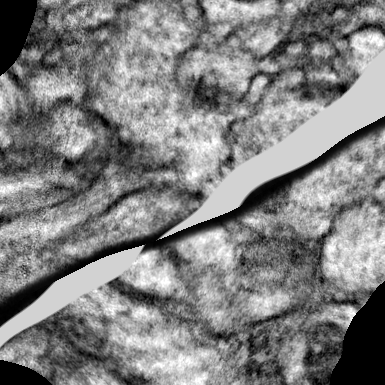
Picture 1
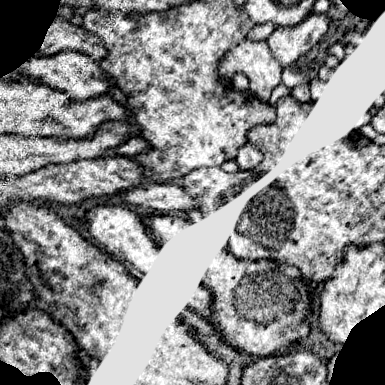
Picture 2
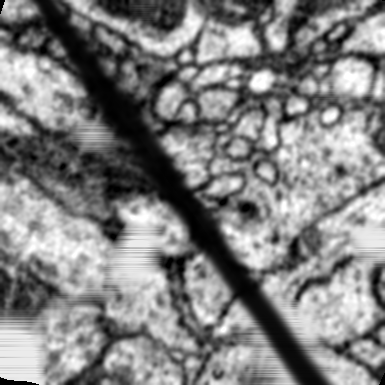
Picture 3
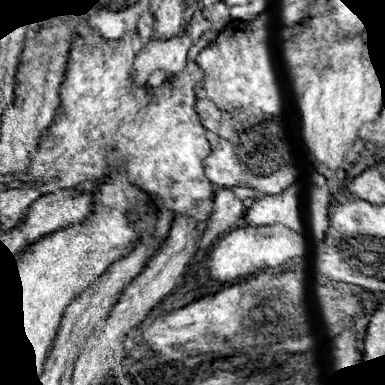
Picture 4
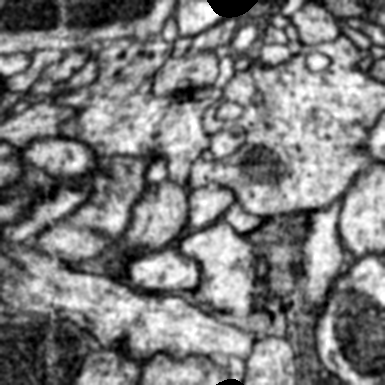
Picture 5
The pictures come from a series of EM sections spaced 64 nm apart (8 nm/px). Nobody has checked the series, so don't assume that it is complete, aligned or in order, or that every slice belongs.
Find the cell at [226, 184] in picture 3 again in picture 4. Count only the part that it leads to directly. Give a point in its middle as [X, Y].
[209, 114]

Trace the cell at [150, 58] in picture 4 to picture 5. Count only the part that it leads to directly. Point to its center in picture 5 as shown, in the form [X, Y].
[204, 67]

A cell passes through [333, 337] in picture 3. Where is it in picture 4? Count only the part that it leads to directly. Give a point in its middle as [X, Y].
[333, 90]

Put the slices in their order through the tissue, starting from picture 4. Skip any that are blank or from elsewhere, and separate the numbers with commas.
4, 2, 1, 5, 3

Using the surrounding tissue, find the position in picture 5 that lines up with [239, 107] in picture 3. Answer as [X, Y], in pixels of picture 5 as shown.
[225, 76]

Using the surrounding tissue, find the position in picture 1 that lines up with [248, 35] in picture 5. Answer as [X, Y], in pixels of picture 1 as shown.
[296, 54]

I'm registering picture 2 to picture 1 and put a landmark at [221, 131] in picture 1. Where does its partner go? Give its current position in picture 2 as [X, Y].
[235, 134]

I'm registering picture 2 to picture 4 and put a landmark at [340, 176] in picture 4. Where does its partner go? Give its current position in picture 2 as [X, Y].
[332, 340]

